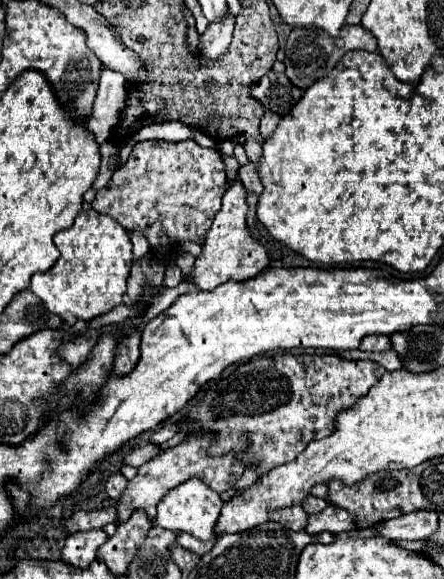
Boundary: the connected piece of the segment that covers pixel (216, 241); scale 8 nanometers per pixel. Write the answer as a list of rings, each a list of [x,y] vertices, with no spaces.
[[[239,179],[231,181],[225,195],[223,205],[217,211],[211,229],[207,231],[207,239],[203,245],[201,257],[195,261],[195,269],[191,273],[191,281],[199,285],[201,291],[213,291],[221,283],[233,279],[233,281],[247,281],[249,277],[259,275],[265,271],[271,263],[267,249],[253,237],[253,233],[247,227],[247,193]]]

